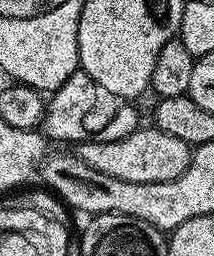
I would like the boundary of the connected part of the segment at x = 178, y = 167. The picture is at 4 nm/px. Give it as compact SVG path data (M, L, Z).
M139 126L132 134L120 138L116 142L88 142L79 144L76 154L92 170L100 170L112 178L124 178L124 182L172 182L172 178L180 178L184 170L188 170L192 155L191 145L180 142L180 138L172 138L172 134L164 134L164 130L153 126Z

